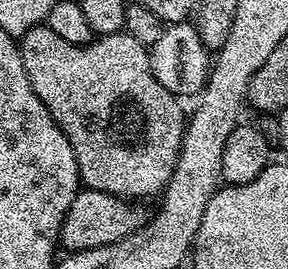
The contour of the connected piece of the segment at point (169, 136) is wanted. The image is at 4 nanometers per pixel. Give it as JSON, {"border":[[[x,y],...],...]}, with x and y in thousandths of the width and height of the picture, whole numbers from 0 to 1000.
{"border":[[[153,86],[118,97],[104,115],[90,115],[80,138],[66,141],[63,164],[76,204],[76,234],[90,249],[97,312],[108,316],[118,353],[132,353],[132,368],[146,368],[160,413],[174,413],[174,428],[188,442],[188,457],[201,457],[215,502],[229,502],[229,517],[243,517],[243,546],[257,546],[257,591],[278,625],[278,665],[288,699],[337,703],[358,717],[434,740],[486,740],[472,732],[552,736],[583,688],[583,669],[604,636],[611,595],[625,572],[625,546],[639,535],[646,420],[625,409],[628,379],[611,349],[576,338],[576,323],[563,323],[563,309],[549,309],[549,294],[535,294],[517,171],[479,160],[479,145],[465,145],[465,130],[427,115],[323,145],[299,167],[260,167],[257,160],[229,160],[229,145],[188,130],[188,115],[174,115],[163,89]]]}

